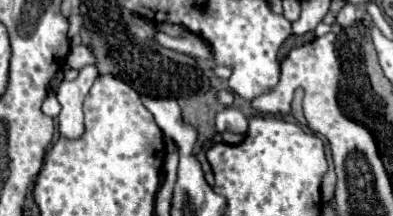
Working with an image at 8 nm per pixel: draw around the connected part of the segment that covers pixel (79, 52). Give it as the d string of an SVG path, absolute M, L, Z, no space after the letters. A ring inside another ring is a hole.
M78 45L78 47L72 47L70 49L68 59L66 59L66 65L70 69L82 69L86 65L92 65L94 61L96 61L96 57L92 57L92 51L86 45Z

